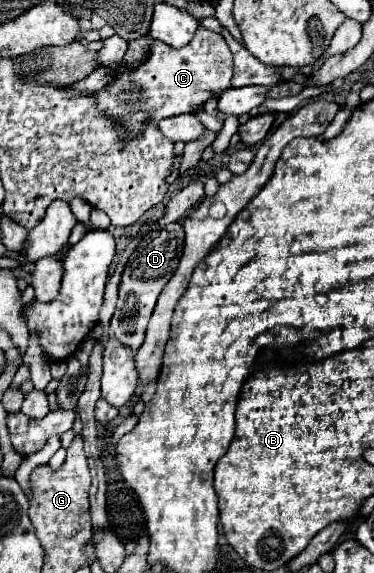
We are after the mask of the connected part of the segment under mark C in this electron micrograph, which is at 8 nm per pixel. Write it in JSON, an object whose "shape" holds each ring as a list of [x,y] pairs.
{"shape":[[[198,27],[194,39],[180,49],[156,41],[150,47],[146,61],[138,67],[120,67],[114,85],[96,93],[96,105],[102,113],[116,121],[124,121],[128,131],[138,135],[146,127],[146,121],[160,123],[166,117],[190,113],[194,107],[202,107],[212,95],[224,93],[232,83],[232,53],[222,35]]]}

